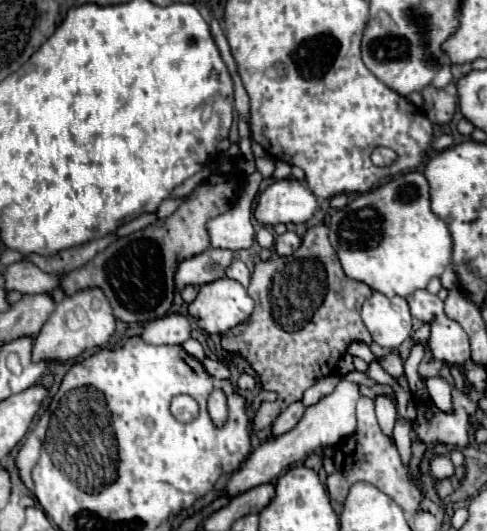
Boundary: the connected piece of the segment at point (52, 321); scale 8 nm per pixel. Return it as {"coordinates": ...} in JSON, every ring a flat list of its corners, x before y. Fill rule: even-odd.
{"coordinates":[[84,289,78,291,72,297,62,299,54,313,48,317,40,333,34,337,32,347,32,361,48,361,48,363,64,363,70,359,80,359,84,353,90,355,104,347,112,333,114,333,114,315,112,307,108,307,108,301,104,299,104,293,100,289]]}

